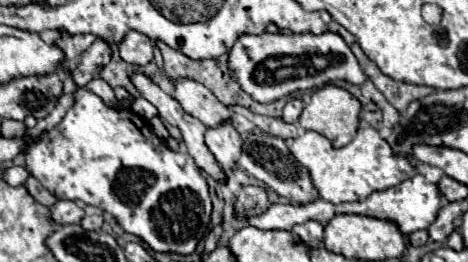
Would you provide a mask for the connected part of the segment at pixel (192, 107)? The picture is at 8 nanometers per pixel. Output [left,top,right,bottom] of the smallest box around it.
[174,80,232,128]

